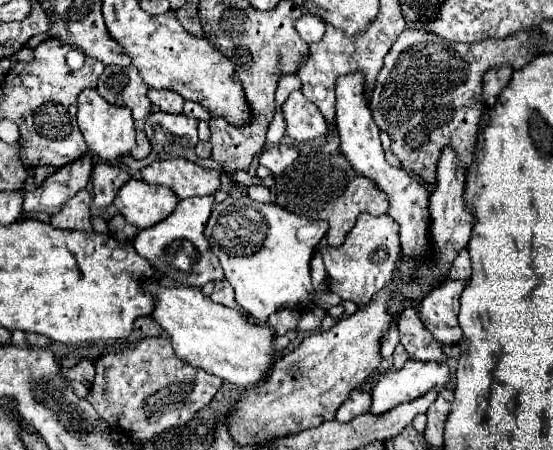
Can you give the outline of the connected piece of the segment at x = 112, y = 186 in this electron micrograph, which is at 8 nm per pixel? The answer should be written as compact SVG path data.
M95 162L91 182L93 182L93 204L97 208L107 208L117 190L129 180L129 172L117 164L109 162Z

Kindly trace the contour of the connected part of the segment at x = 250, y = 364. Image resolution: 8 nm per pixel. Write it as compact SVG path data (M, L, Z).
M147 280L143 282L143 290L155 298L151 318L167 332L171 346L181 360L241 388L259 384L271 368L275 358L271 352L273 332L267 326L255 326L245 314L213 302L199 288L161 286L159 282Z

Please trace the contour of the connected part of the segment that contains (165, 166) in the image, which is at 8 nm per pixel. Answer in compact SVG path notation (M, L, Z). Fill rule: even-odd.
M175 158L175 160L155 160L141 170L145 182L167 186L179 200L191 196L215 194L221 188L221 174L213 168L203 168L195 162Z

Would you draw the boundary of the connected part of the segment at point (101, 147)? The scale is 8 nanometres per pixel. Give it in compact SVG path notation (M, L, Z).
M85 88L79 98L77 98L77 124L81 128L81 134L89 146L91 152L95 152L103 160L119 160L121 154L131 152L135 146L135 126L133 126L133 116L129 108L107 104L103 96L95 88Z

